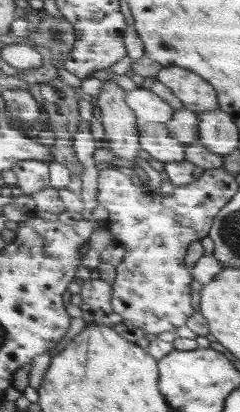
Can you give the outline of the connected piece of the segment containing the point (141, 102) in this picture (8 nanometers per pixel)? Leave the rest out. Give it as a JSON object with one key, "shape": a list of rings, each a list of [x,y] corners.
{"shape":[[[137,87],[135,90],[130,90],[126,102],[136,110],[136,115],[141,120],[154,123],[171,123],[177,112],[170,102],[154,93],[152,88]]]}

